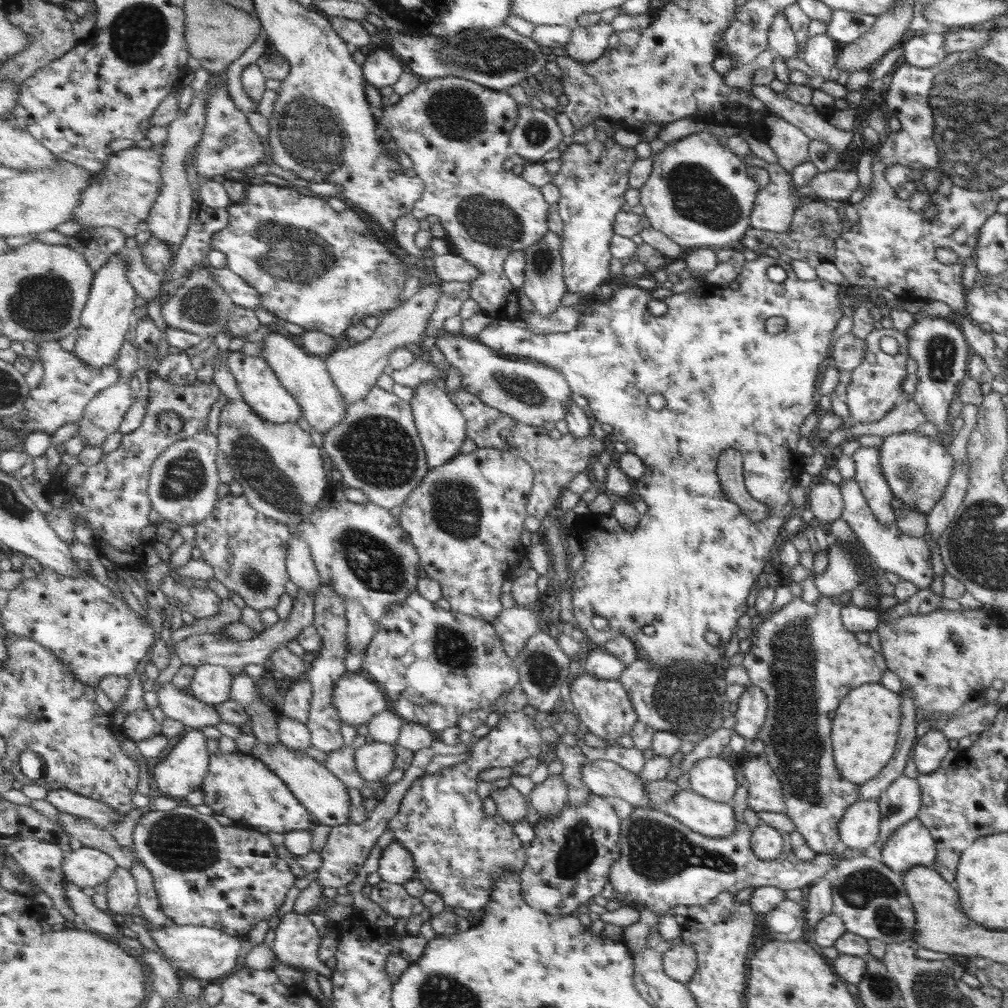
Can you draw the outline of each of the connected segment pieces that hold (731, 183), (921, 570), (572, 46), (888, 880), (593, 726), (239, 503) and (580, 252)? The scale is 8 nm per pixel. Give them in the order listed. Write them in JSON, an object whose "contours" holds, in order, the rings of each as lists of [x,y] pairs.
{"contours":[[[[708,132],[672,142],[652,157],[652,178],[640,191],[641,205],[654,228],[668,234],[674,242],[694,248],[724,246],[747,234],[750,212],[760,188],[750,180],[742,157],[720,145]]],[[[854,479],[842,481],[839,487],[844,503],[841,518],[850,525],[854,535],[860,539],[860,543],[864,545],[864,550],[872,558],[876,568],[883,572],[894,573],[900,579],[906,579],[918,588],[930,587],[935,575],[931,563],[930,546],[924,538],[910,538],[902,534],[895,523],[880,525],[861,493],[859,484]]],[[[613,23],[593,25],[577,24],[573,26],[573,35],[567,45],[567,54],[586,65],[602,59],[610,49],[610,38],[618,34]]],[[[859,853],[852,859],[840,858],[831,879],[832,913],[842,919],[848,932],[867,940],[879,940],[885,945],[914,941],[916,917],[910,897],[905,891],[902,873],[888,868],[882,861],[874,860],[864,853]]],[[[581,672],[572,683],[571,698],[587,728],[605,740],[619,740],[620,736],[631,734],[636,723],[640,721],[631,693],[621,680],[600,679]]],[[[232,494],[222,497],[214,512],[206,518],[205,522],[196,523],[198,529],[198,542],[194,546],[203,552],[203,557],[215,569],[216,579],[220,580],[229,590],[240,595],[250,607],[262,612],[267,609],[279,608],[286,593],[286,584],[291,580],[288,570],[288,556],[291,540],[294,538],[291,527],[278,520],[257,511],[256,507],[244,494]]],[[[613,138],[601,142],[572,143],[563,147],[561,170],[554,184],[561,190],[557,211],[565,220],[563,259],[569,292],[582,296],[583,303],[593,298],[602,284],[613,278],[611,251],[616,236],[615,224],[626,203],[626,192],[632,188],[632,168],[640,159],[634,147],[624,147]]]]}

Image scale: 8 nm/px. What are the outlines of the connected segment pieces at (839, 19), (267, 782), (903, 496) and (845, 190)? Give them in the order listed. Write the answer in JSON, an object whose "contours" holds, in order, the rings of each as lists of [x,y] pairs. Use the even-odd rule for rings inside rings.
{"contours":[[[[833,10],[827,25],[827,34],[838,45],[848,45],[862,36],[876,22],[877,17],[861,12]]],[[[238,750],[213,754],[211,771],[201,789],[205,794],[205,804],[216,814],[249,828],[286,834],[295,830],[310,831],[316,825],[310,810],[286,781],[253,754]]],[[[920,433],[885,436],[879,442],[882,474],[893,495],[902,500],[906,510],[919,510],[927,515],[944,494],[952,476],[955,460],[936,438]]],[[[834,168],[826,172],[818,172],[810,182],[812,198],[821,200],[845,201],[858,189],[860,182],[857,172]]]]}

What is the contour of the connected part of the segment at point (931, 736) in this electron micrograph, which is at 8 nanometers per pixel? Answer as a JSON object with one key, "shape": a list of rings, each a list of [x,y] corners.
{"shape":[[[940,725],[931,727],[923,736],[917,737],[914,745],[914,762],[918,772],[932,774],[951,757],[948,739]]]}

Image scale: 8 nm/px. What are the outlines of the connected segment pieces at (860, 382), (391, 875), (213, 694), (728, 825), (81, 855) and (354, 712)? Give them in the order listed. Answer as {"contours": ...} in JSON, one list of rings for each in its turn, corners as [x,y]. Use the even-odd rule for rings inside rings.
{"contours":[[[[877,327],[868,334],[866,338],[866,354],[862,364],[859,364],[850,376],[850,383],[846,385],[846,395],[843,397],[849,411],[850,421],[860,421],[863,423],[880,420],[894,404],[902,399],[902,383],[907,377],[906,360],[908,360],[908,339],[904,333],[894,328]],[[882,337],[892,337],[898,341],[899,353],[887,354],[880,349],[880,340]]],[[[394,840],[383,849],[379,874],[382,880],[404,885],[418,875],[419,869],[412,851],[400,841]]],[[[204,664],[198,667],[191,689],[196,698],[208,704],[224,704],[233,698],[234,676],[231,670],[216,664]]],[[[682,790],[662,806],[662,811],[675,816],[692,830],[704,836],[730,836],[736,830],[736,817],[729,804],[700,796],[694,790]]],[[[86,846],[69,852],[64,861],[66,879],[82,888],[107,883],[118,867],[119,861],[111,854]]],[[[348,672],[336,683],[334,704],[342,720],[355,727],[369,724],[376,715],[393,709],[380,685],[354,672]]]]}

